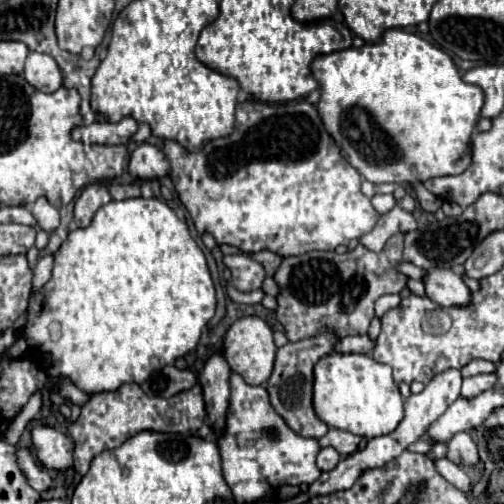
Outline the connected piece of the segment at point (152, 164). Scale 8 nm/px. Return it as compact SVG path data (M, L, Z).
M141 143L131 153L129 161L129 175L137 179L163 179L171 171L169 159L163 155L163 151L155 145Z

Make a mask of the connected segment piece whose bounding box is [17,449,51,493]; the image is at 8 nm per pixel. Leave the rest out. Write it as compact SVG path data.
M19 449L17 455L19 455L19 467L23 469L23 473L25 473L25 477L27 477L27 483L29 483L35 491L39 491L39 493L41 493L41 491L47 491L47 489L51 487L51 477L49 477L49 473L35 463L35 459L33 459L33 455L31 455L29 451Z

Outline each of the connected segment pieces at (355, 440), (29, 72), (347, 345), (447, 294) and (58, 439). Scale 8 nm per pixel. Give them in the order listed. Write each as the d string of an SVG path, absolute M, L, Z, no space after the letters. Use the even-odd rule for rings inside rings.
M329 429L325 437L319 439L319 447L325 449L325 447L333 447L339 451L341 457L347 457L351 453L357 451L357 445L359 445L361 437L349 433L349 431L341 431L341 429Z
M29 53L23 77L43 93L55 93L63 85L63 75L57 61L47 53Z
M357 335L357 337L345 337L337 343L335 351L345 353L371 353L375 347L375 341L369 335Z
M433 269L425 275L423 283L427 297L441 307L467 307L471 303L471 291L459 271Z
M35 425L31 429L35 455L45 469L65 471L73 465L73 441L49 425Z

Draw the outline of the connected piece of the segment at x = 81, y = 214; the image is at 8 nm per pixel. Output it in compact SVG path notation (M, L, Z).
M103 181L87 185L81 191L79 199L75 201L75 223L77 223L77 227L89 227L97 209L107 205L109 201L111 201L111 195L107 193L107 187Z

